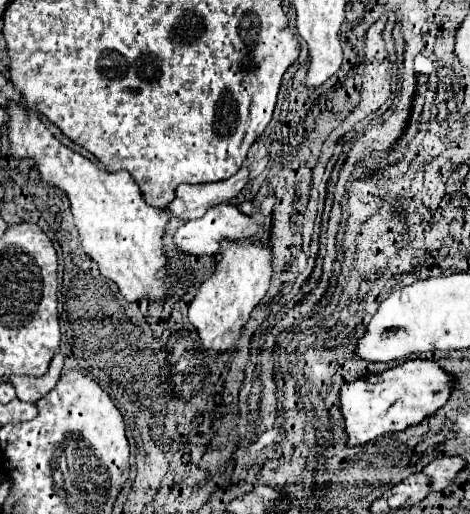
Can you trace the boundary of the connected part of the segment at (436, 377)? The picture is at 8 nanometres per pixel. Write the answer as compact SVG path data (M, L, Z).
M406 360L390 370L372 374L368 378L344 384L340 390L340 406L346 416L348 444L366 444L378 436L406 430L408 426L420 424L426 416L436 414L454 390L454 376L448 374L434 360Z

